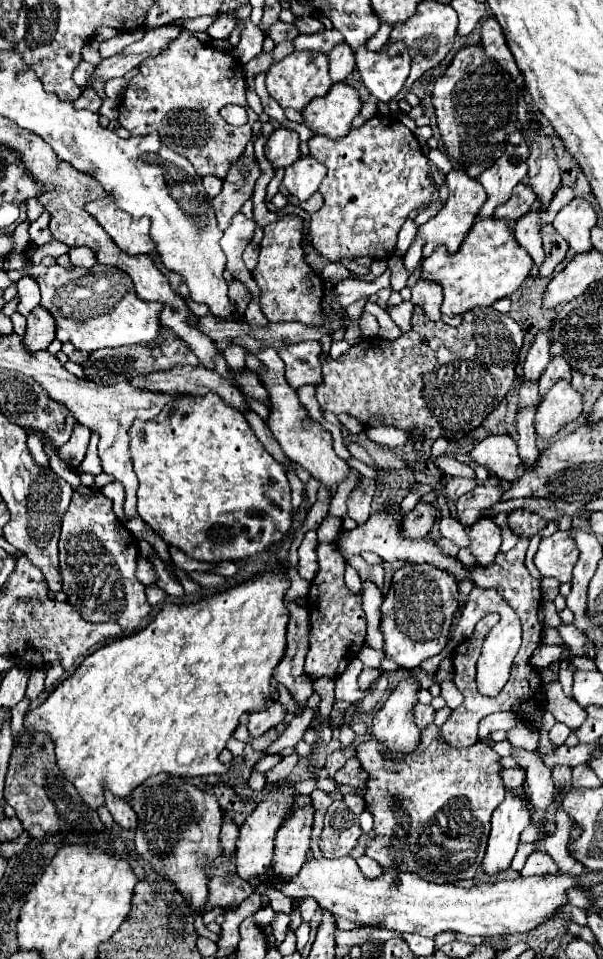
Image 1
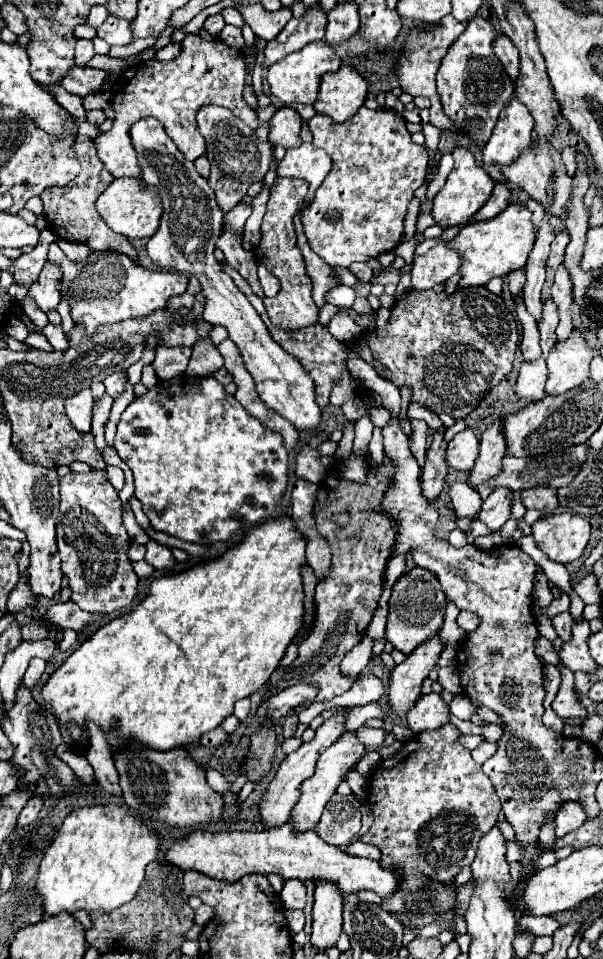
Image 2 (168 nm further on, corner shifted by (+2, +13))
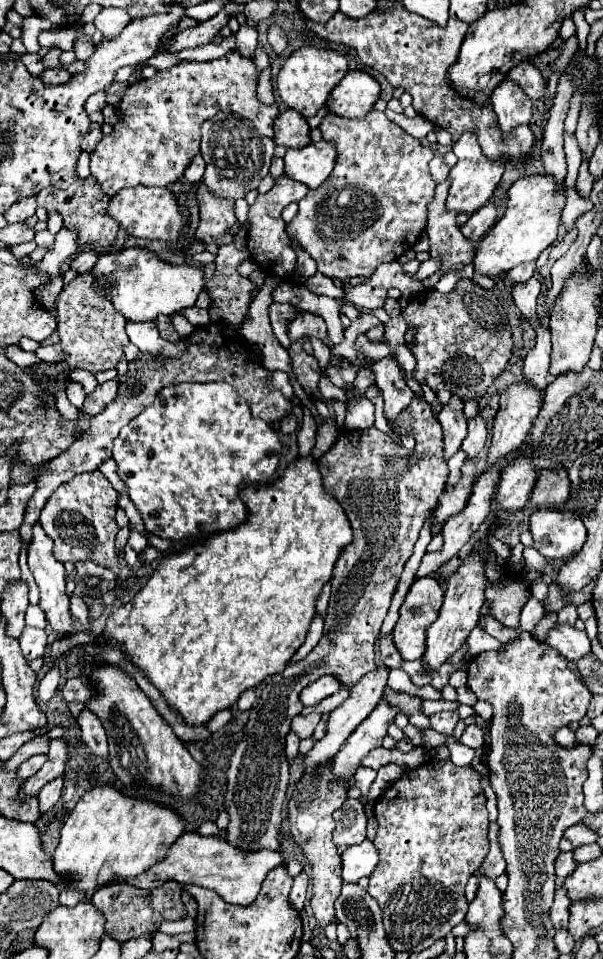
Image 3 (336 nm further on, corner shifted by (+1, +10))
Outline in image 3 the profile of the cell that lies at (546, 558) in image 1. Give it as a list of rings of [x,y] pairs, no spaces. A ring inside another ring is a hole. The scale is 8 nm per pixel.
[[[538,509],[530,517],[536,549],[550,559],[570,559],[586,541],[586,527],[572,511]]]

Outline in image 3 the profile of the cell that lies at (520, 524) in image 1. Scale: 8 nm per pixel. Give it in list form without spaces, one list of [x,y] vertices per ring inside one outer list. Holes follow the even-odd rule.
[[[564,467],[560,469],[542,469],[538,475],[538,481],[534,485],[534,491],[530,495],[530,503],[536,507],[548,507],[548,509],[562,509],[564,503],[570,497],[570,479],[568,471]]]

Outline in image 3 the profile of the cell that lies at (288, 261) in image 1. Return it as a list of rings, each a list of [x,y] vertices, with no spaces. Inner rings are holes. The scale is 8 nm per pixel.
[[[286,175],[278,177],[274,187],[264,193],[264,195],[258,195],[256,201],[250,205],[250,211],[248,211],[248,251],[250,251],[250,257],[252,261],[258,263],[258,267],[266,273],[266,275],[276,275],[276,277],[290,277],[296,269],[296,251],[292,249],[290,245],[290,239],[286,235],[286,223],[282,219],[282,209],[292,203],[292,201],[300,201],[310,189],[304,185],[304,183],[298,183]]]

